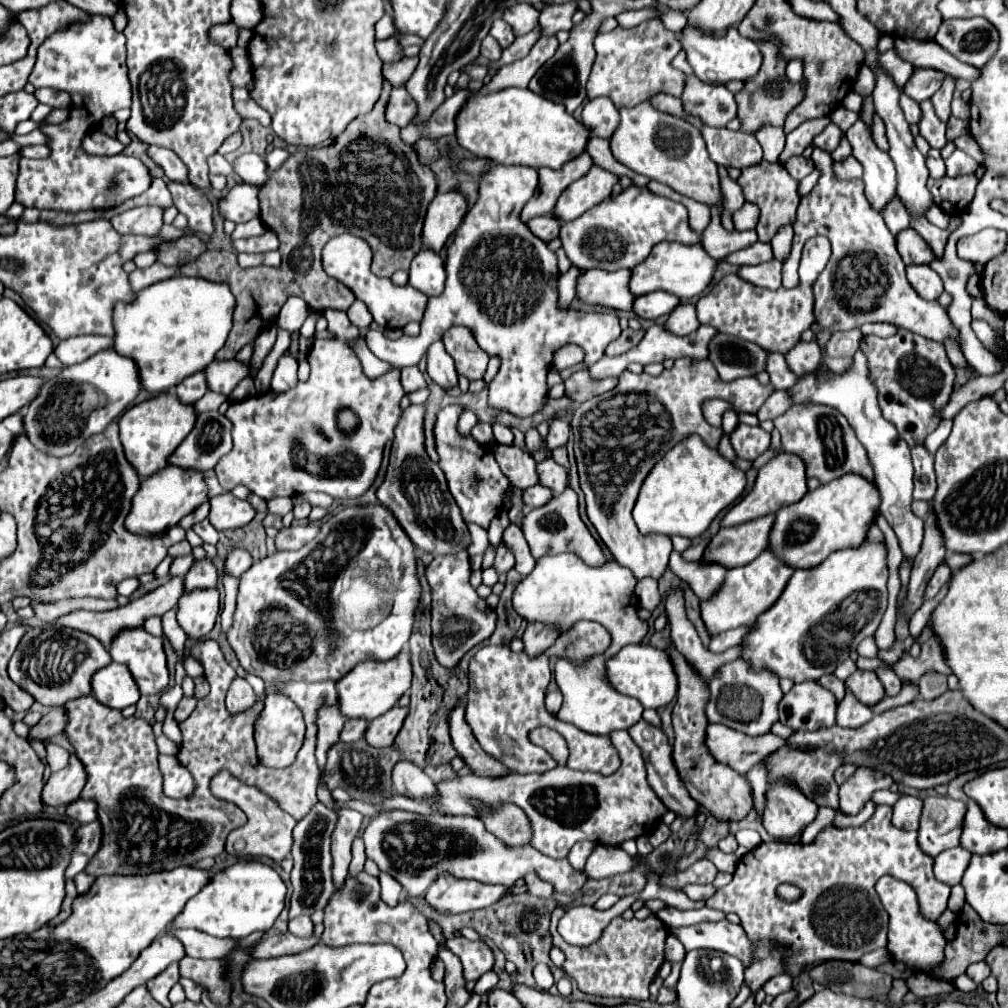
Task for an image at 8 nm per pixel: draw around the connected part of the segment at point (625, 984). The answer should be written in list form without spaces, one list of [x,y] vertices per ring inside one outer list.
[[[556,906],[552,911],[549,933],[552,933],[554,945],[566,953],[566,961],[560,969],[566,973],[568,979],[576,981],[582,993],[596,997],[622,997],[634,1001],[650,999],[648,987],[656,977],[660,965],[664,963],[664,941],[668,937],[668,929],[658,917],[648,917],[644,921],[626,921],[624,917],[614,917],[598,941],[588,947],[574,947],[568,945],[556,931],[556,923],[563,913],[560,906]]]

